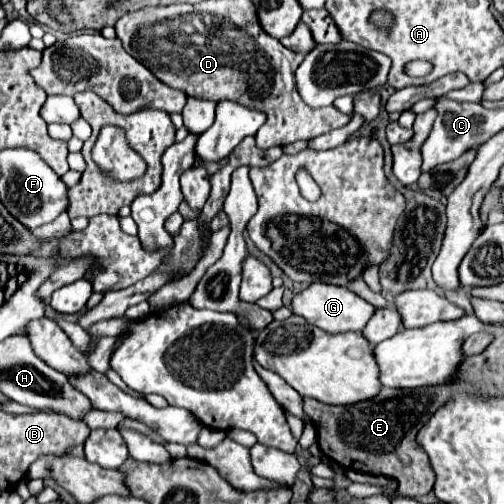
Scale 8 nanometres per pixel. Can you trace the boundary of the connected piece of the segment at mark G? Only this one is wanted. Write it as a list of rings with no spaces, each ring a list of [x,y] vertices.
[[[315,282],[293,298],[293,312],[331,334],[339,334],[339,332],[361,332],[375,314],[375,306],[357,296],[355,292],[347,290],[345,286]]]

